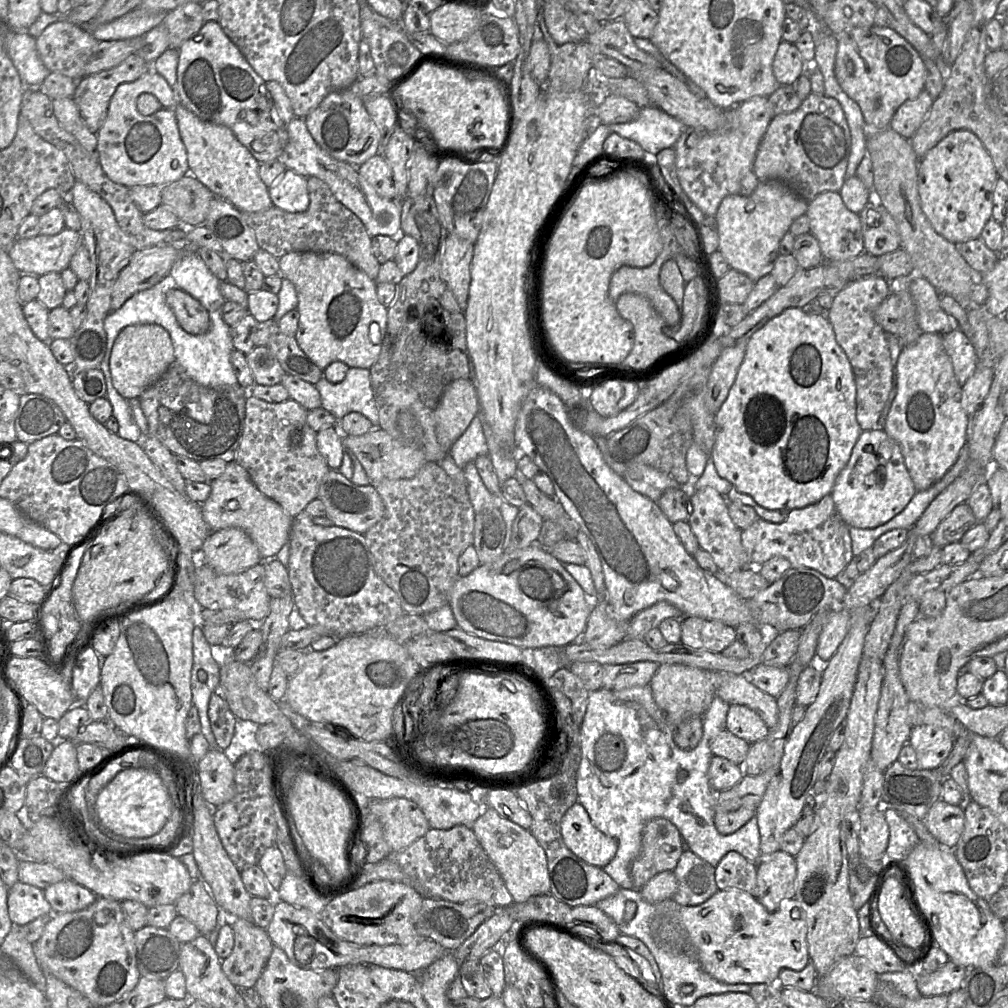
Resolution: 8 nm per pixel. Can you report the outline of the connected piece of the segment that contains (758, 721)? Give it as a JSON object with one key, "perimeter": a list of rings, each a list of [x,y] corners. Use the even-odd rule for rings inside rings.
{"perimeter":[[[739,704],[729,706],[726,729],[749,744],[766,739],[770,733],[770,729],[756,711]]]}

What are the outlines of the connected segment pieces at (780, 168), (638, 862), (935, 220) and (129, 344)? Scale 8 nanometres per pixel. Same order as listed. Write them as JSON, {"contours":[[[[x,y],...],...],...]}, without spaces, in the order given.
{"contours":[[[[811,93],[798,109],[773,117],[752,166],[759,180],[778,180],[807,201],[826,191],[839,192],[851,151],[851,133],[840,103]]],[[[661,817],[649,820],[642,831],[641,850],[630,865],[634,888],[641,888],[662,871],[674,871],[683,853],[677,827]]],[[[969,130],[952,131],[919,160],[918,192],[922,211],[934,230],[954,244],[979,238],[983,227],[992,218],[993,192],[997,179],[992,158],[979,138]]],[[[157,324],[129,325],[121,330],[113,345],[110,357],[112,383],[125,399],[139,398],[174,362],[174,348],[166,329]]]]}

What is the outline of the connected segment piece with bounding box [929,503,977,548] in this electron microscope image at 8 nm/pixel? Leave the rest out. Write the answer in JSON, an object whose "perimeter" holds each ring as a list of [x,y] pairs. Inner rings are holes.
{"perimeter":[[[961,503],[940,522],[929,536],[934,545],[944,548],[951,543],[959,542],[962,536],[976,523],[977,520],[970,506],[967,503]]]}

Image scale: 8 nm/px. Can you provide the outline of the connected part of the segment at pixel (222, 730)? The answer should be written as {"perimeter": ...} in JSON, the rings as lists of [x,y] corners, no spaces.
{"perimeter":[[[213,693],[209,700],[208,717],[218,749],[228,748],[234,735],[236,718],[227,702]]]}

